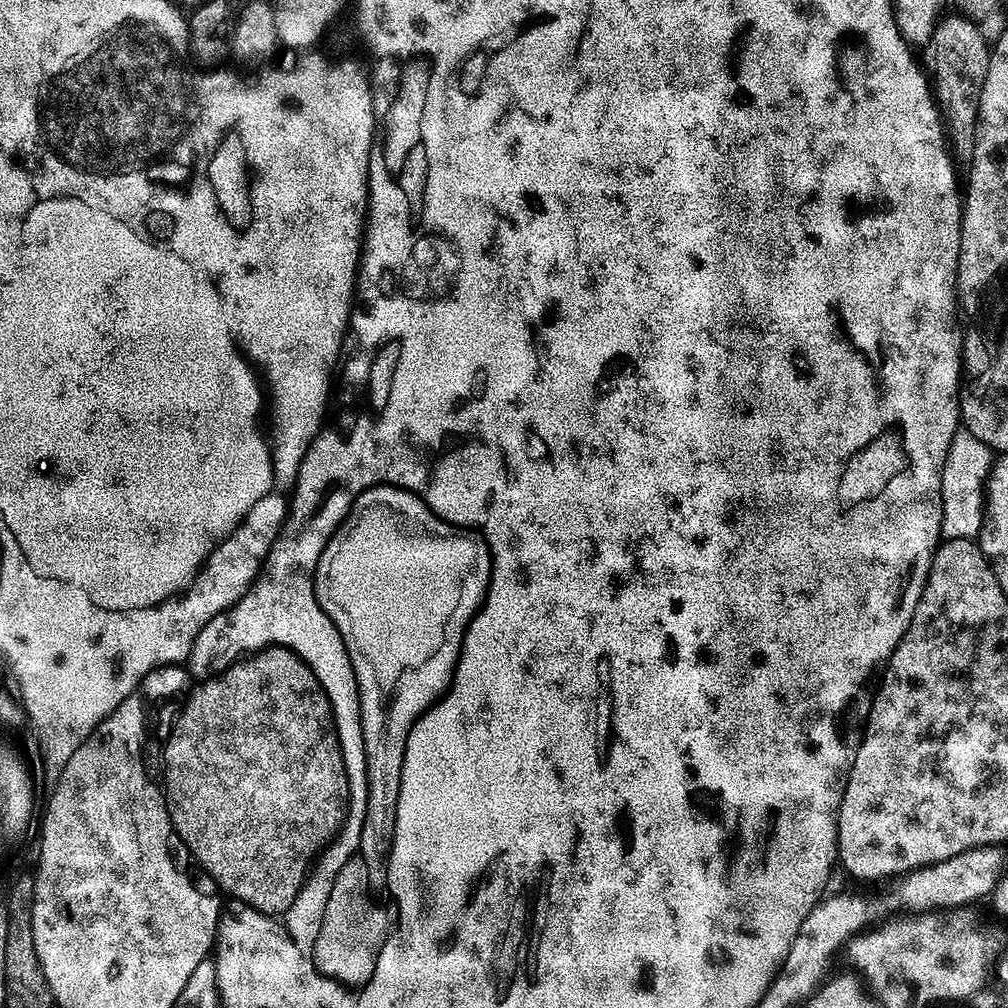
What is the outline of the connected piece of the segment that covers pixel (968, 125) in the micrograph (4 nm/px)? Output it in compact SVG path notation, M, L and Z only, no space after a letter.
M963 14L941 15L936 28L927 42L928 64L931 79L934 81L934 95L938 107L946 121L946 135L951 151L957 161L971 161L976 141L976 123L982 98L982 86L988 73L989 41L979 25Z

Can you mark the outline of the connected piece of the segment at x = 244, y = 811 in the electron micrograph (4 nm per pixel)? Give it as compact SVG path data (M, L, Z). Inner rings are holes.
M279 646L262 648L237 660L226 671L197 683L187 693L186 699L188 701L185 702L184 709L177 714L176 721L168 732L168 741L164 744L162 791L172 831L178 840L180 836L181 842L188 847L189 854L204 867L205 874L221 888L221 893L229 892L227 895L231 899L241 900L260 912L279 917L286 910L290 910L290 906L294 906L294 898L298 898L304 881L310 875L310 865L339 837L344 821L348 818L348 771L344 765L344 750L340 746L336 719L332 717L332 703L307 662L297 652Z

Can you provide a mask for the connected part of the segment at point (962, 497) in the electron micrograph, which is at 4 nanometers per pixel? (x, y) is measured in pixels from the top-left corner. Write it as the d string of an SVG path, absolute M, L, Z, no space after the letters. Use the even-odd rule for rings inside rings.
M957 430L948 451L942 474L942 522L940 534L944 540L966 540L979 537L980 528L984 525L984 506L986 503L986 481L994 463L993 449L984 444L967 430Z

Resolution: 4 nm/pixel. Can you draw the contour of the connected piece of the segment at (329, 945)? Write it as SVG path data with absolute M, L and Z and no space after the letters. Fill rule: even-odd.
M342 876L336 877L334 890L328 892L324 908L320 908L320 922L316 936L312 938L309 957L324 976L334 980L360 980L366 974L376 978L380 972L380 956L388 948L388 914L400 904L396 894L376 912L368 912L368 904L362 904L360 896L352 896L352 890L342 890Z

